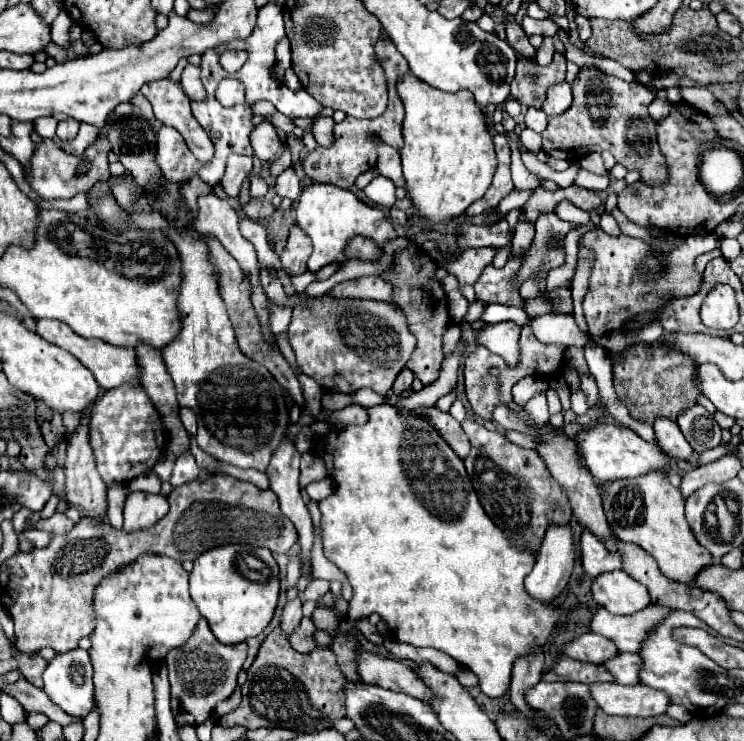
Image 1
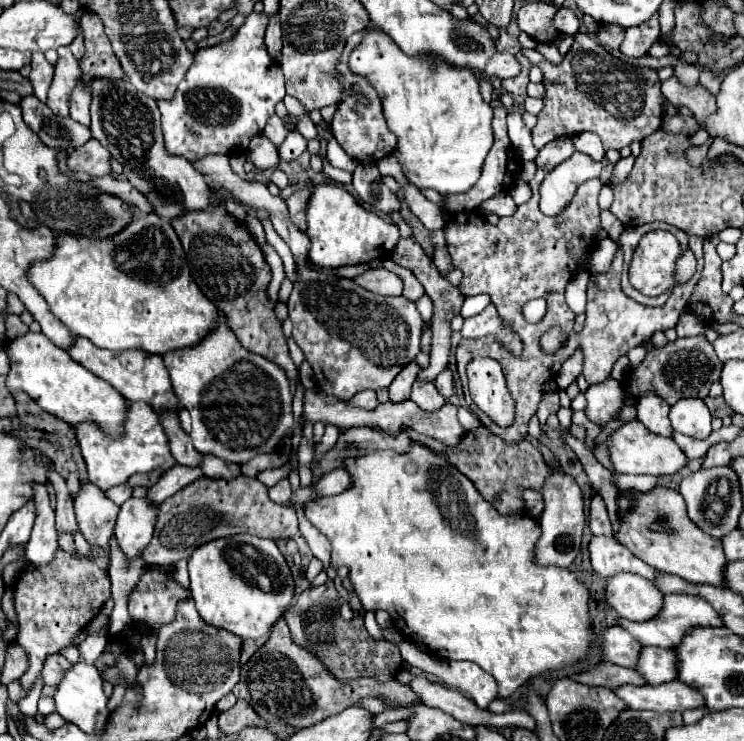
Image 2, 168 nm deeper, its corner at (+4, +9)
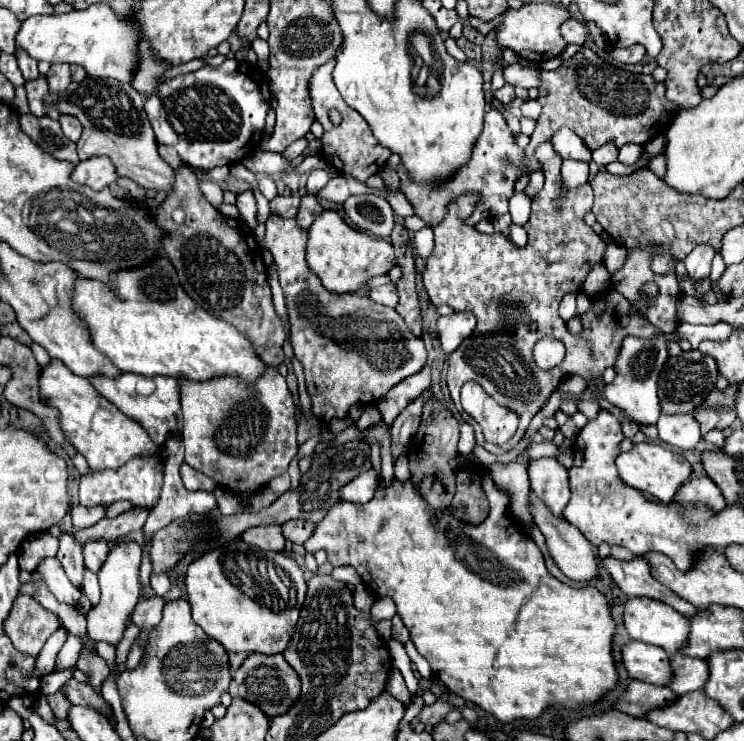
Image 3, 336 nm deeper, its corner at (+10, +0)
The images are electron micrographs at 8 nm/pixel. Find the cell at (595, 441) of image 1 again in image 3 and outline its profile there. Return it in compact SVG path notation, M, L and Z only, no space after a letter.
M640 443L634 445L632 451L628 453L620 453L620 457L616 459L620 477L624 479L626 485L638 489L638 491L646 491L652 497L660 499L662 503L672 503L672 499L676 497L678 489L690 479L692 467L686 461L684 455L670 451L664 445L656 445L656 443Z

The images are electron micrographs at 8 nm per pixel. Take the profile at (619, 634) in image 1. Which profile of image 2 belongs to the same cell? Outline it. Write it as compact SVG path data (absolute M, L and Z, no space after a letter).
M666 594L662 610L658 612L658 616L650 618L650 622L630 622L624 618L618 618L618 626L630 632L642 646L670 648L670 646L680 644L682 636L686 634L686 630L690 630L690 626L692 628L694 626L722 626L722 620L716 614L716 610L702 598L688 596L688 594Z

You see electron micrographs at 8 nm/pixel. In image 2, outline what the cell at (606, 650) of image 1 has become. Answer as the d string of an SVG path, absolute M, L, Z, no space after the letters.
M608 626L602 632L602 658L606 662L630 668L638 660L640 648L642 644L638 644L638 640L634 640L626 630L618 626Z

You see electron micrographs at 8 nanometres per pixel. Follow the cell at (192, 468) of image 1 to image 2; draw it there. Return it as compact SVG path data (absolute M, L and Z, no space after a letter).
M176 464L176 466L172 466L170 470L166 470L166 472L162 474L162 478L150 488L148 500L158 506L162 500L166 500L168 496L176 494L178 490L182 490L184 486L188 486L190 482L194 482L194 480L200 478L200 476L202 476L202 470Z

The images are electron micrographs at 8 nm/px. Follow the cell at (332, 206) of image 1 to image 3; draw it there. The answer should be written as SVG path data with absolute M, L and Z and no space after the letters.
M322 211L308 231L306 261L328 291L342 295L360 291L376 275L386 275L396 265L396 255L388 241L362 235L358 229L346 225L336 211Z

